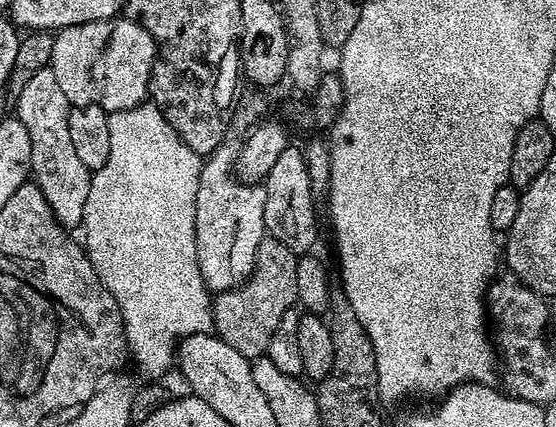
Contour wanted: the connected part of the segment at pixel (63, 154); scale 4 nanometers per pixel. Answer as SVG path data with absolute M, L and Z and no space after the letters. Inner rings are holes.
M47 67L36 71L36 75L25 84L16 104L16 116L28 129L31 140L30 172L34 184L40 187L44 199L48 199L48 207L58 224L74 231L82 224L92 173L84 167L84 163L80 163L68 136L71 108L68 95L64 95L60 83L56 83L56 75Z

